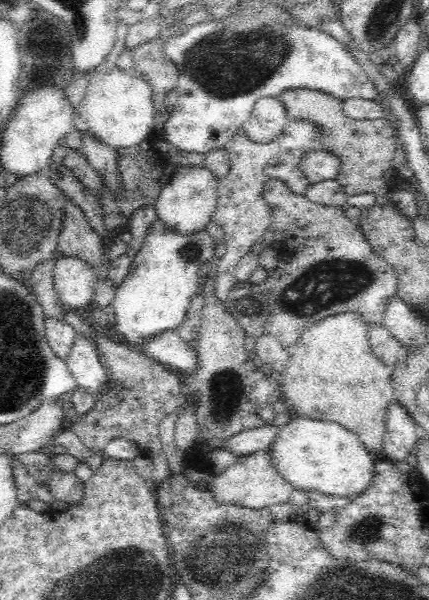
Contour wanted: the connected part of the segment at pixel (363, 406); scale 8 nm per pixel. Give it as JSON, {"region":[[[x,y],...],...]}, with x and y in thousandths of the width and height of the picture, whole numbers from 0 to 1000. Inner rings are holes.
{"region":[[[823,517],[744,532],[697,557],[692,570],[681,578],[660,580],[669,583],[669,590],[676,590],[669,610],[655,607],[627,613],[660,618],[648,627],[650,652],[660,660],[660,670],[671,673],[678,685],[695,687],[702,693],[793,707],[828,722],[860,755],[890,763],[890,738],[900,720],[897,695],[904,672],[918,665],[918,647],[911,615],[900,613],[867,585],[858,562],[867,547],[865,537],[851,533],[839,520]],[[734,687],[772,687],[772,697],[758,693],[739,697]]]}

